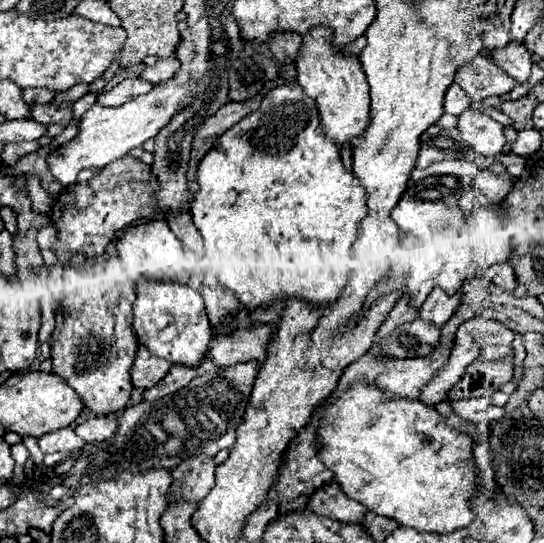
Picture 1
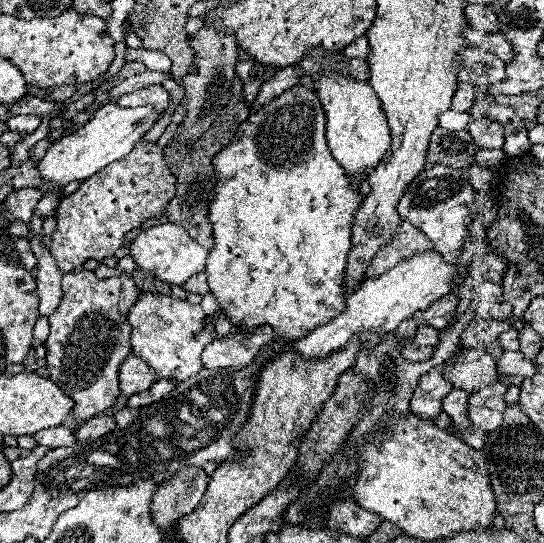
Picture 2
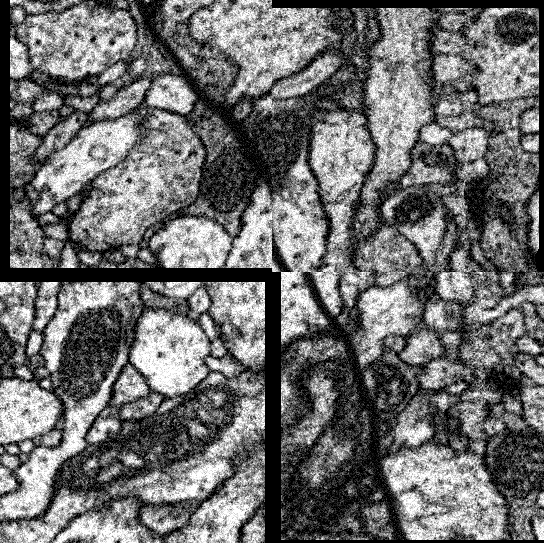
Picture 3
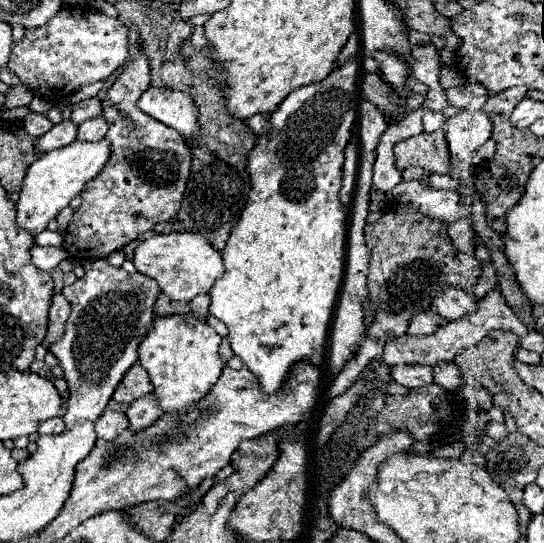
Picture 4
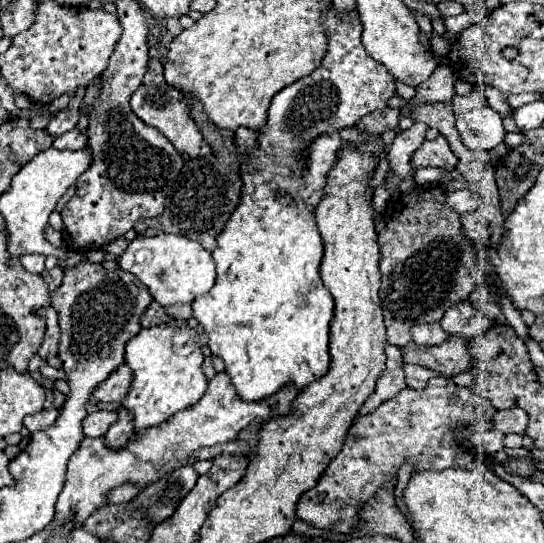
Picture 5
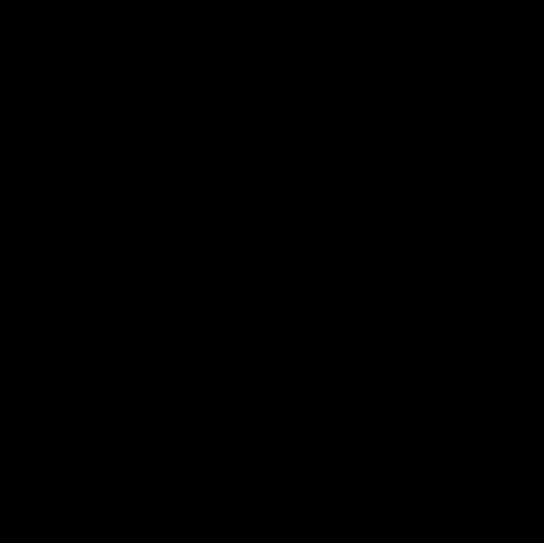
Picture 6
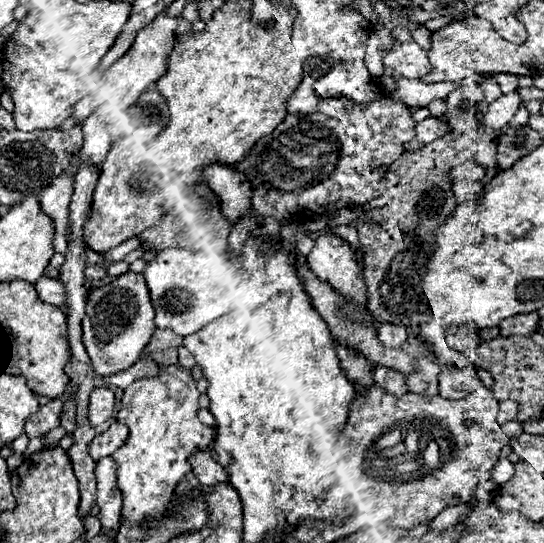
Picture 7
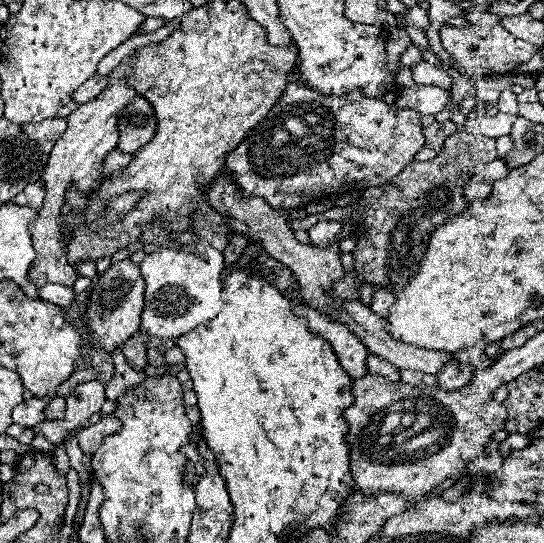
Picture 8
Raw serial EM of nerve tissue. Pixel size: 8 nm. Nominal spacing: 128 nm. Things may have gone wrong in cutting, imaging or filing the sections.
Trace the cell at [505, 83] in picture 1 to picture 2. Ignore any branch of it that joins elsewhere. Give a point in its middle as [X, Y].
[483, 69]

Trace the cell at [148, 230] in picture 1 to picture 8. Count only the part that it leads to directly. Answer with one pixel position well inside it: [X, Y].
[182, 290]

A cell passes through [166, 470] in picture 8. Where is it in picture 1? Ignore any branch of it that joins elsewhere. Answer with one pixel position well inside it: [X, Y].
[172, 321]

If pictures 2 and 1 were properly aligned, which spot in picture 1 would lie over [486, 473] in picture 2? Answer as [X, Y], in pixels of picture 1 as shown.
[491, 472]

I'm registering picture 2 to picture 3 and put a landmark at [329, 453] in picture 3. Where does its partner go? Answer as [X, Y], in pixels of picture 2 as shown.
[309, 462]

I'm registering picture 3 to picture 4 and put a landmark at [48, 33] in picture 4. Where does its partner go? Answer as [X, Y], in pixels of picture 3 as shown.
[58, 24]

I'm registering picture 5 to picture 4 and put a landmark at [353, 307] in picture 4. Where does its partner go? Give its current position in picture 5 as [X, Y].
[369, 308]

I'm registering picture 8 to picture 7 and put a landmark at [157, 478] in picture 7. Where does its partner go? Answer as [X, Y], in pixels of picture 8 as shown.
[148, 472]

